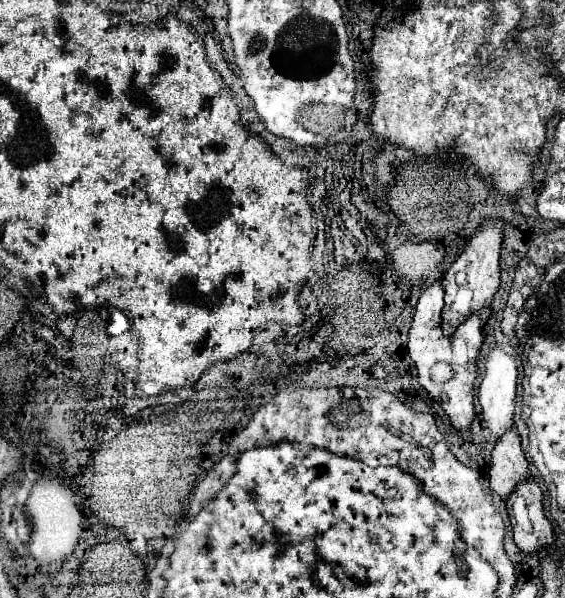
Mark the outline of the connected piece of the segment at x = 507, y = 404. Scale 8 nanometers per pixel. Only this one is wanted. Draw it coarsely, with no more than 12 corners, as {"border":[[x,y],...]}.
{"border":[[489,348],[479,384],[495,440],[513,428],[517,366]]}

